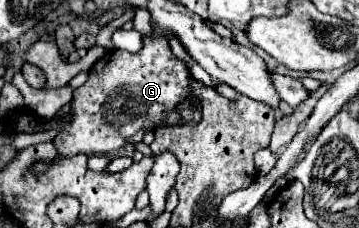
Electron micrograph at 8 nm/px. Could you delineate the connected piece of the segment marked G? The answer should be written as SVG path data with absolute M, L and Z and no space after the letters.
M154 33L154 37L142 37L142 49L138 53L120 49L108 51L92 65L88 81L74 91L74 119L52 143L64 157L78 153L110 153L128 143L140 143L146 131L154 131L162 125L180 125L182 117L178 105L182 101L190 101L194 107L194 123L198 123L200 109L196 97L190 93L190 83L192 73L188 63L170 51L164 35Z

